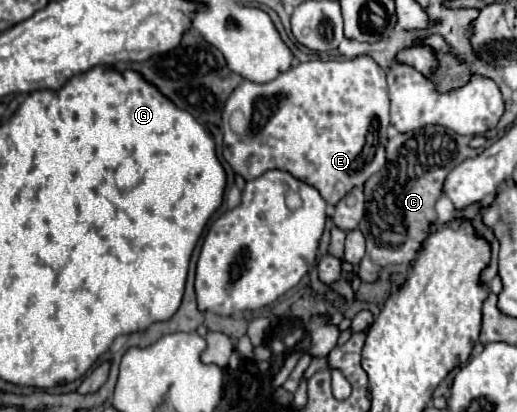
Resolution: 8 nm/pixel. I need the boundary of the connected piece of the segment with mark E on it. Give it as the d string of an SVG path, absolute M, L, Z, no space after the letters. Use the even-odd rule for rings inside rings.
M360 55L346 61L306 61L288 69L286 73L280 73L276 79L264 85L244 81L230 93L222 111L222 155L246 181L252 181L270 169L282 169L318 189L328 205L336 205L350 189L362 187L374 173L384 167L386 157L382 139L386 139L390 125L388 107L390 101L386 93L386 73L370 55ZM232 111L240 111L248 121L244 133L232 131Z

